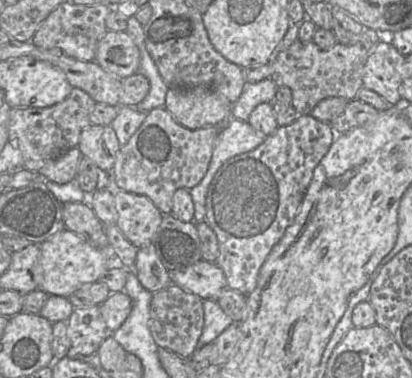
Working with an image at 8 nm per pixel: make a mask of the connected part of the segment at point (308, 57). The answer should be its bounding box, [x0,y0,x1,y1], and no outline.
[270,28,379,115]

